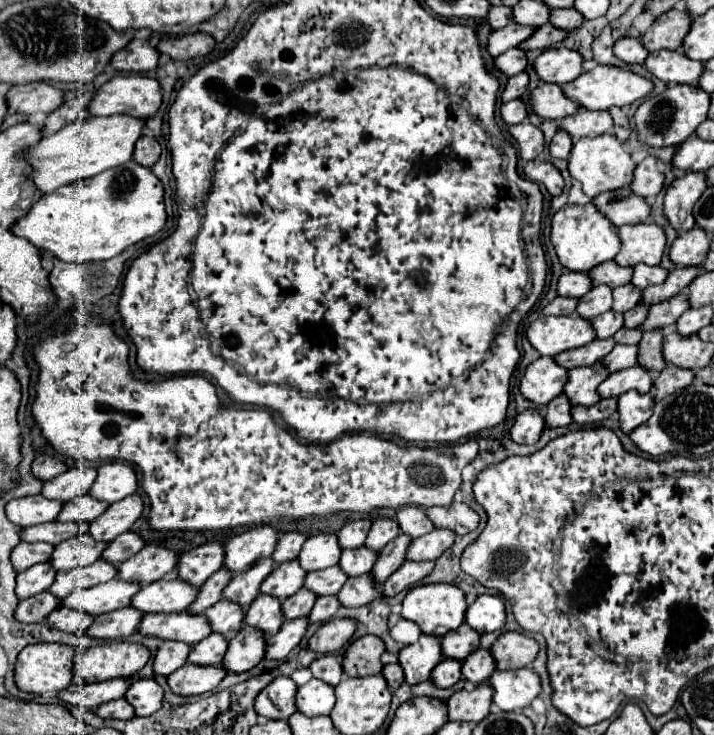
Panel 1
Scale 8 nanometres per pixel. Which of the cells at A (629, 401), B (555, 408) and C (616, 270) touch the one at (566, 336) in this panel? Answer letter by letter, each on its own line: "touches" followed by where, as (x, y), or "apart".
A: apart
B: apart
C: apart

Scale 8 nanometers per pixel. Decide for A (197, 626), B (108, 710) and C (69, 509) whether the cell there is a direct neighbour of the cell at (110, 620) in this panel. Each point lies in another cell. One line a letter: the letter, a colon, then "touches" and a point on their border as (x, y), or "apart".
A: touches (141, 622)
B: apart
C: apart

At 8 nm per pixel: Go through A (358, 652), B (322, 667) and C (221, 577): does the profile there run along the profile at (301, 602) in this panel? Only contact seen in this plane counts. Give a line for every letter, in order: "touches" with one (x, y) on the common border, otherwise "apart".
A: apart
B: apart
C: apart

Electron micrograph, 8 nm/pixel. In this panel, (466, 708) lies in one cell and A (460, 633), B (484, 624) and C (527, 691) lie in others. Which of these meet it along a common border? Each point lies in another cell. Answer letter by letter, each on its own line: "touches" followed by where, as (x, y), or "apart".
A: apart
B: apart
C: touches (492, 691)

